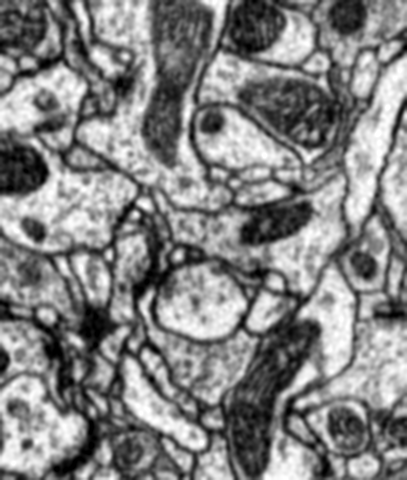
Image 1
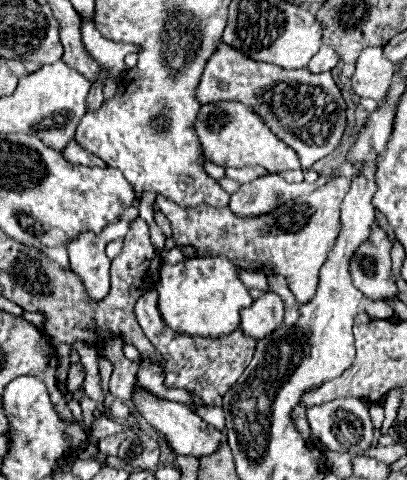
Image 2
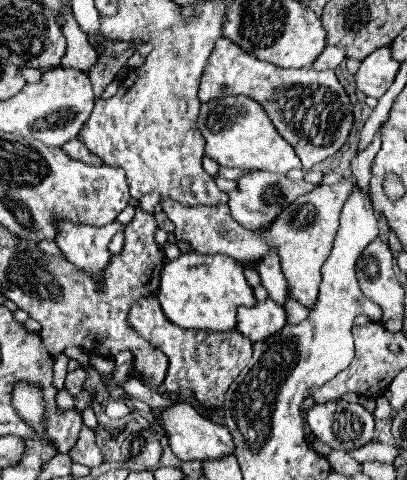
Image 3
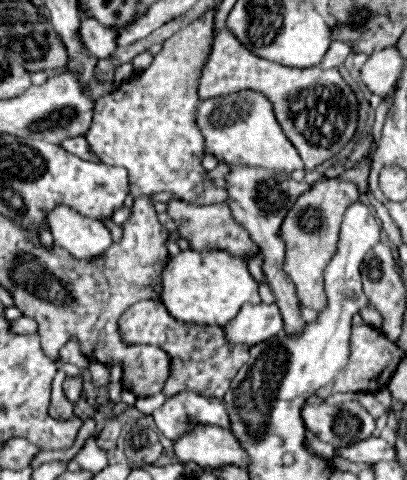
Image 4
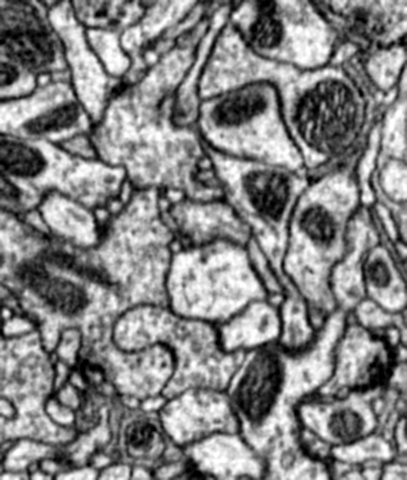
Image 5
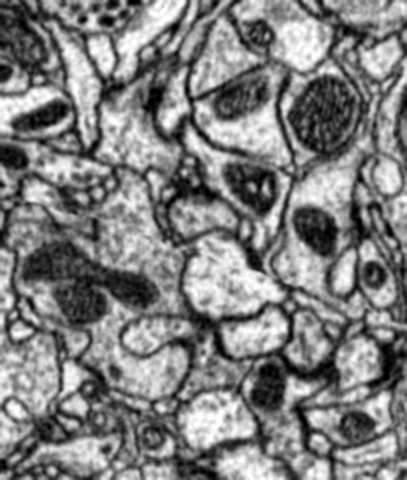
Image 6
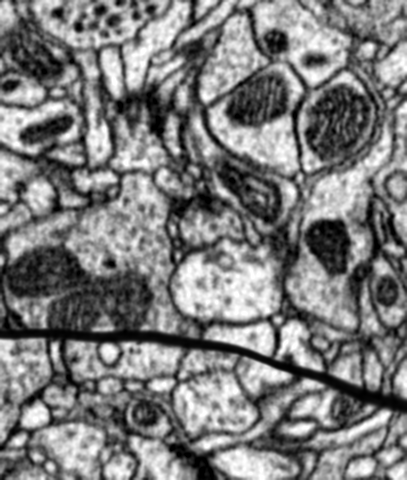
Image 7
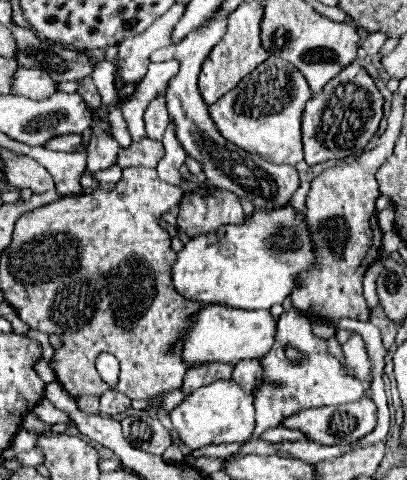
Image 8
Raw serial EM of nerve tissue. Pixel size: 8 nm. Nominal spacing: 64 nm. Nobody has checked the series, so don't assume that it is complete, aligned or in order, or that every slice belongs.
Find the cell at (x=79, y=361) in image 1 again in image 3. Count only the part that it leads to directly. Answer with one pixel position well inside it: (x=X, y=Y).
(x=75, y=379)

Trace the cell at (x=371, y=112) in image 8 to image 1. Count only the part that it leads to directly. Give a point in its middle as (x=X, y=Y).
(x=301, y=111)

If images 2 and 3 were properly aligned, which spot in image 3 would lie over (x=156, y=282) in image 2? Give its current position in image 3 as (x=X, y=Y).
(x=156, y=282)

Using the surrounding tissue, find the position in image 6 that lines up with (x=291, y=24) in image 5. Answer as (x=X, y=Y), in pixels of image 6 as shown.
(x=281, y=21)

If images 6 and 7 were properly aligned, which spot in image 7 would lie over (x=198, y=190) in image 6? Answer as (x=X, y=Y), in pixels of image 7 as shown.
(x=207, y=201)

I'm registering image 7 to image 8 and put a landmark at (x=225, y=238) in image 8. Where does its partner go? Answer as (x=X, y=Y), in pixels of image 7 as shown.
(x=223, y=250)

